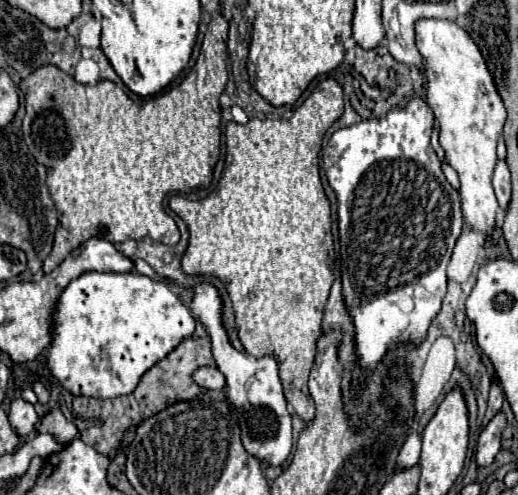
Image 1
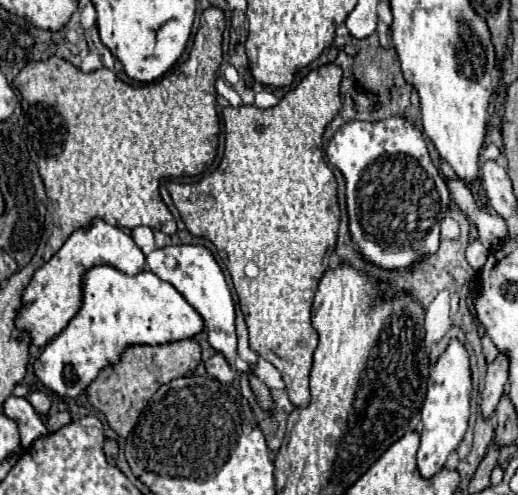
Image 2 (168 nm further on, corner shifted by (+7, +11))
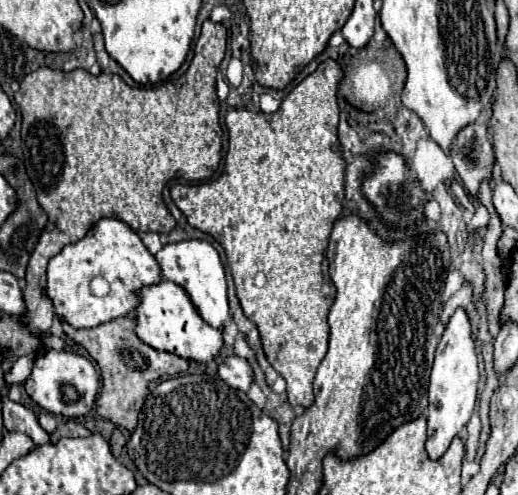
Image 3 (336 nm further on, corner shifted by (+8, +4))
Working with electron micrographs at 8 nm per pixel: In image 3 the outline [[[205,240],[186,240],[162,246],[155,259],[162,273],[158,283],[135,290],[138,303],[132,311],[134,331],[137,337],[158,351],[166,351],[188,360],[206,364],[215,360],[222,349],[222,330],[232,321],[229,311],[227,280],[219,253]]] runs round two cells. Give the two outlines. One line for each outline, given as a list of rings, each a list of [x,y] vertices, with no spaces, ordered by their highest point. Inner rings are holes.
[[[193,239],[164,245],[154,256],[159,264],[162,278],[176,283],[185,290],[205,323],[214,329],[224,330],[231,323],[232,315],[227,302],[228,288],[224,265],[217,252],[211,243]]]
[[[165,278],[158,283],[135,290],[138,303],[132,311],[137,337],[158,351],[166,351],[188,360],[206,364],[215,360],[222,349],[222,330],[214,329],[203,318],[185,290]]]

